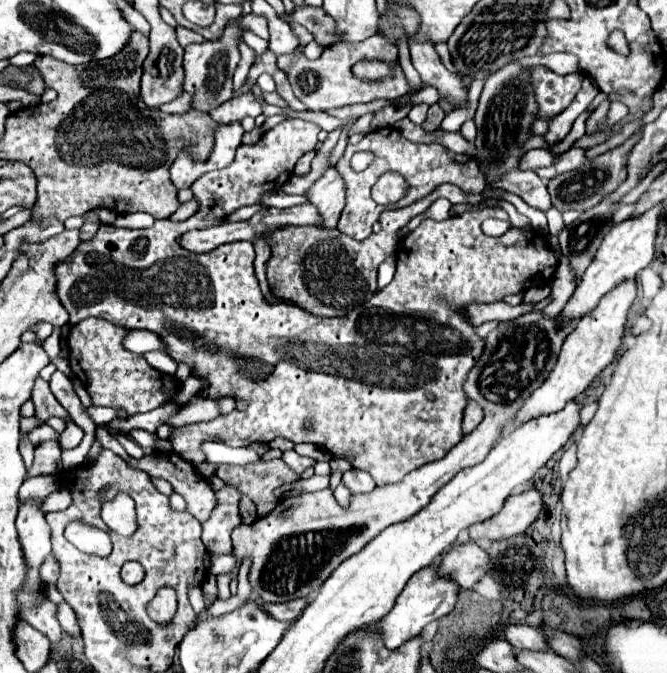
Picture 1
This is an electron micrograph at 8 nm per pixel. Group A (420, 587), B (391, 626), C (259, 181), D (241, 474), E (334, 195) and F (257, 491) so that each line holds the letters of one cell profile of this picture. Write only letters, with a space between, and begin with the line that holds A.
A B
C
D F
E

